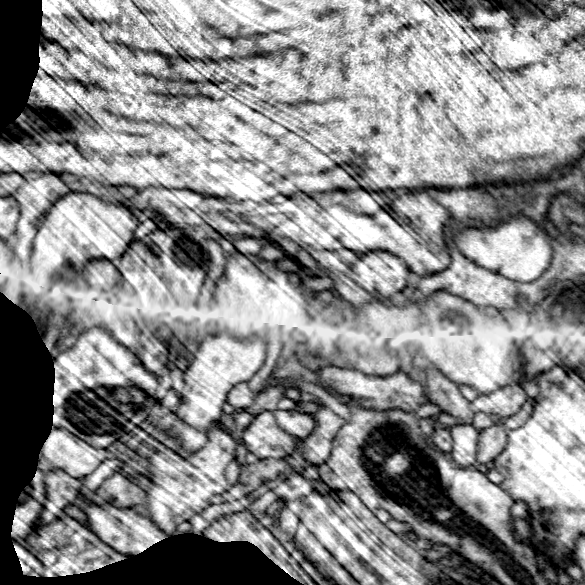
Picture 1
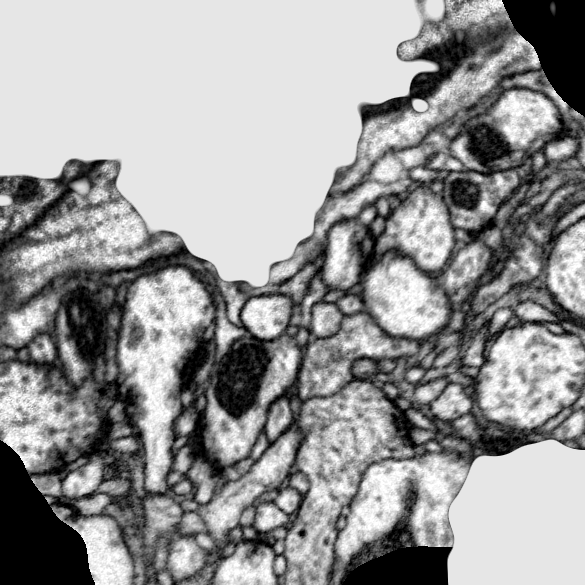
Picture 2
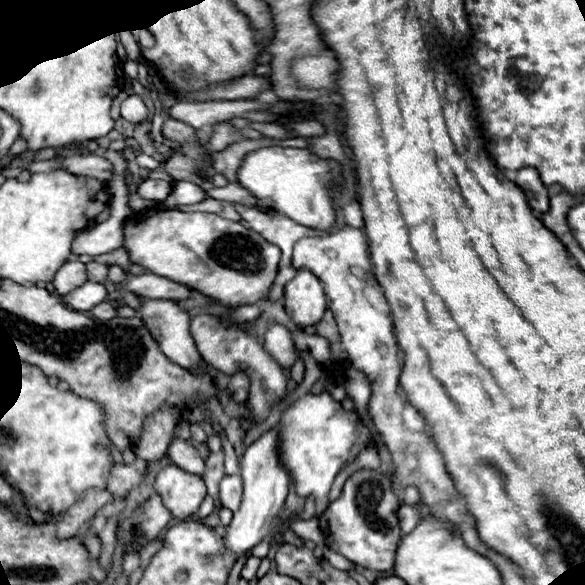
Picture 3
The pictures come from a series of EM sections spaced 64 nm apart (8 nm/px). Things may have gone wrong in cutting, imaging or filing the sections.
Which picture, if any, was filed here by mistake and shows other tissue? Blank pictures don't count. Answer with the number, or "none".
none

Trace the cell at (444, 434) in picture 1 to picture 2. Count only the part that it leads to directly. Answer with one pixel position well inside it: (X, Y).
(299, 480)

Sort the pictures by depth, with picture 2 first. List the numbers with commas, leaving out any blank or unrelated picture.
2, 3, 1

